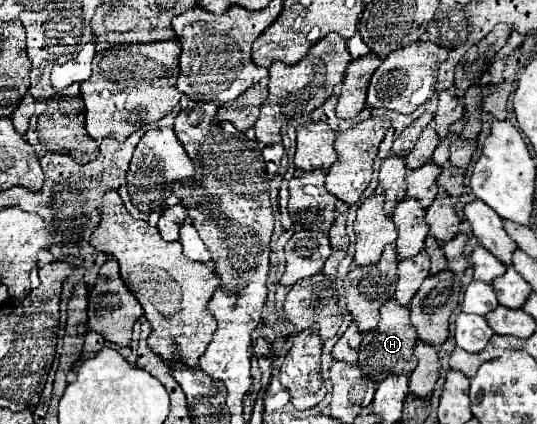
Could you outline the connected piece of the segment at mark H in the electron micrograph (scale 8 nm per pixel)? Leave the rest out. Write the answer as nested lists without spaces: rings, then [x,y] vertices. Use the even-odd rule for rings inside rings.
[[[388,300],[380,308],[380,322],[374,330],[364,334],[360,354],[358,354],[358,364],[362,366],[362,372],[368,374],[372,380],[384,380],[386,376],[392,374],[406,374],[416,368],[416,356],[414,356],[414,346],[416,346],[416,330],[412,328],[410,322],[410,308],[402,304],[394,304],[394,300]]]

